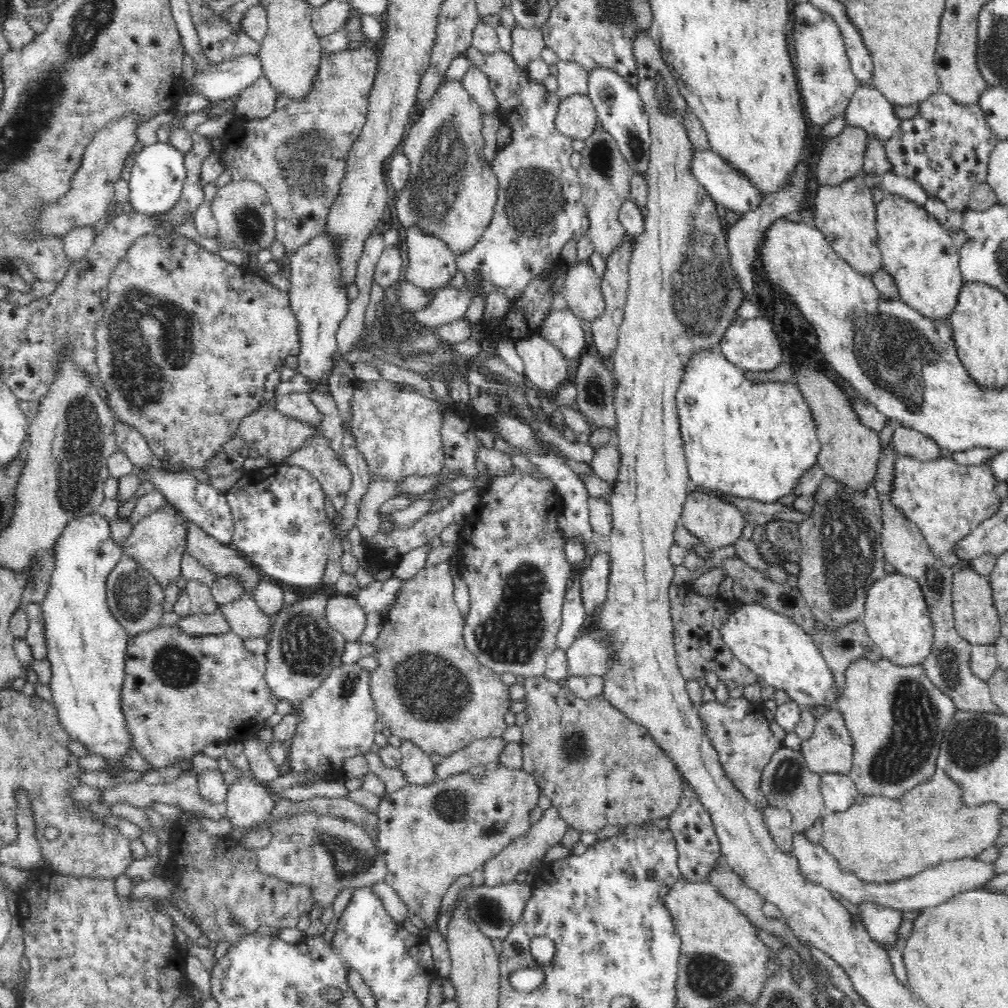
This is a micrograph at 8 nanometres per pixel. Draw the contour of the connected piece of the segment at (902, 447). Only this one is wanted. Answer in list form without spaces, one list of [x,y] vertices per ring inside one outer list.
[[[899,425],[895,426],[892,443],[902,457],[914,456],[926,461],[937,460],[943,450],[930,435]]]

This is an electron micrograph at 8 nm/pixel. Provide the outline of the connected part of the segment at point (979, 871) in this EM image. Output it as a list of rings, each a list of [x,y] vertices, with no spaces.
[[[793,833],[792,844],[794,854],[798,856],[798,862],[802,866],[803,873],[813,880],[818,880],[831,892],[840,893],[844,899],[854,905],[872,905],[900,914],[943,904],[952,896],[962,892],[987,888],[1002,874],[996,864],[988,864],[988,862],[980,861],[977,858],[970,858],[946,861],[942,865],[934,866],[932,869],[918,872],[912,877],[894,882],[867,882],[850,873],[842,873],[842,870],[838,869],[838,865],[835,864],[835,860],[828,856],[819,844],[818,846],[810,844],[803,833]]]

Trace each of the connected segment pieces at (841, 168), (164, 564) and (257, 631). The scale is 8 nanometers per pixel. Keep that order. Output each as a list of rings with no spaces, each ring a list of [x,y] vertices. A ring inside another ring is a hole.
[[[844,123],[840,132],[826,138],[816,170],[819,184],[840,184],[847,177],[860,174],[872,135],[860,127]]]
[[[162,507],[161,510],[143,517],[136,526],[133,526],[132,532],[122,546],[122,552],[146,570],[156,586],[162,589],[172,586],[181,575],[181,556],[185,552],[184,536],[186,536],[182,524],[184,518],[173,508]]]
[[[250,596],[219,605],[217,612],[225,619],[226,626],[242,639],[268,634],[272,617],[259,611]]]

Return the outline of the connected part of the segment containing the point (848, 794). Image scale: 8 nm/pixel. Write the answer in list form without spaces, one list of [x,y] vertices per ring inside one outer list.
[[[823,773],[821,775],[821,791],[824,795],[827,811],[843,811],[852,806],[854,799],[860,794],[856,783],[840,773]]]

